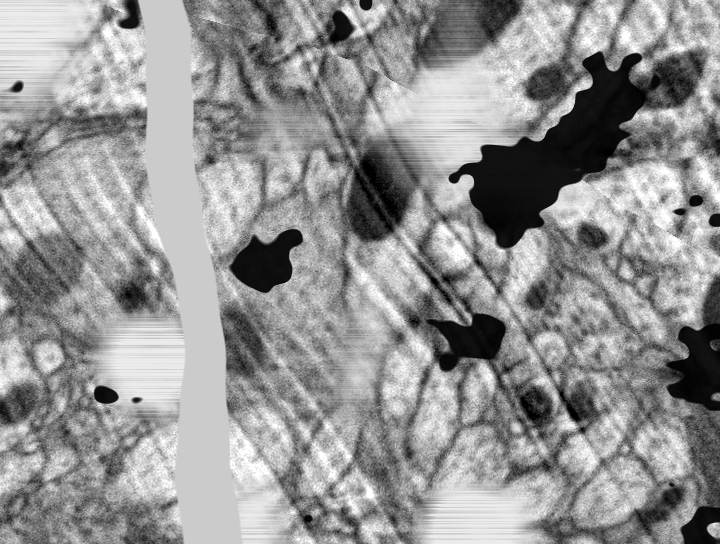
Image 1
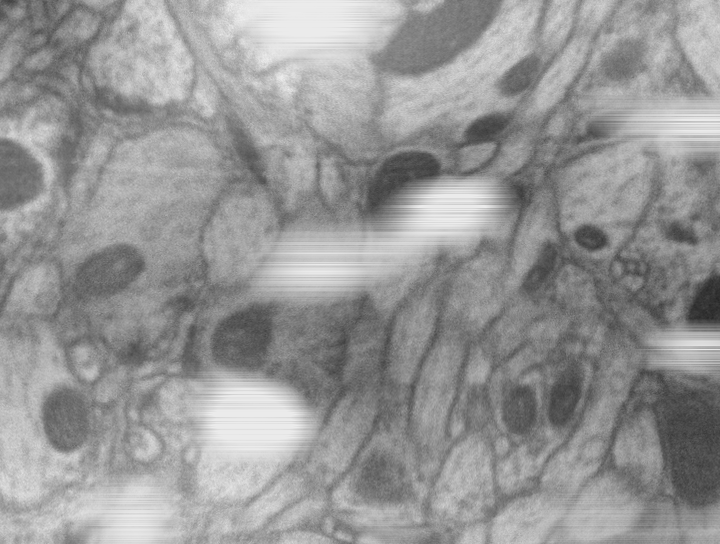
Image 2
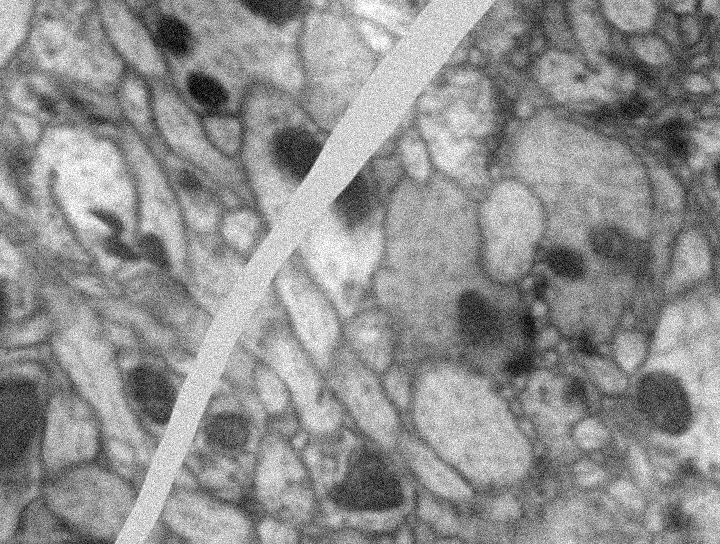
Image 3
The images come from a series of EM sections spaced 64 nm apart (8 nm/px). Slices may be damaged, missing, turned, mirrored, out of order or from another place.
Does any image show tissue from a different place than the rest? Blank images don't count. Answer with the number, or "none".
none

